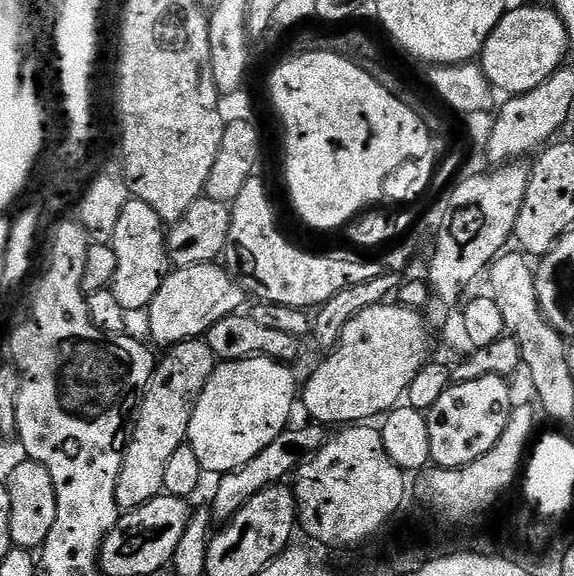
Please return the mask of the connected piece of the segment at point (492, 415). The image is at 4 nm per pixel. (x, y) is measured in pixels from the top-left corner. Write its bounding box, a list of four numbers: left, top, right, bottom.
[425,377,511,469]

